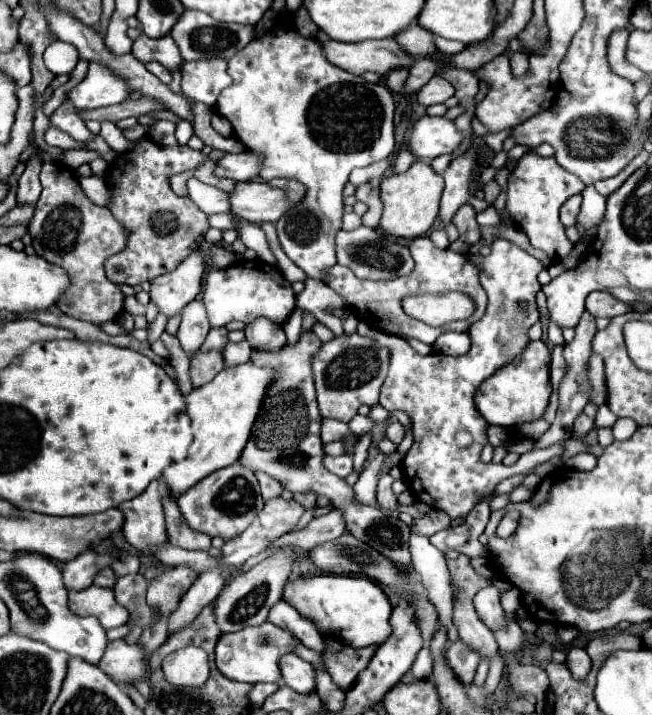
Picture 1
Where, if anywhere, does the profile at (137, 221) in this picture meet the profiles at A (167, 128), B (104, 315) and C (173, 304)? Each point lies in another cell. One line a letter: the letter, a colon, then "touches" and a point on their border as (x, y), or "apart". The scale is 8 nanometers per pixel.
A: touches (160, 144)
B: touches (116, 252)
C: touches (176, 266)

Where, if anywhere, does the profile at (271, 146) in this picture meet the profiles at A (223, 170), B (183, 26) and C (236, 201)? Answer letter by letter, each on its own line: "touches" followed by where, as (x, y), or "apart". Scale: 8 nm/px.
A: touches (256, 155)
B: touches (240, 50)
C: touches (284, 214)

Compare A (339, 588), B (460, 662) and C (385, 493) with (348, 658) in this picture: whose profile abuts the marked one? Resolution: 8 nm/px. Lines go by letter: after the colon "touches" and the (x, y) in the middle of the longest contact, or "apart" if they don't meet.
A: touches (362, 647)
B: apart
C: apart

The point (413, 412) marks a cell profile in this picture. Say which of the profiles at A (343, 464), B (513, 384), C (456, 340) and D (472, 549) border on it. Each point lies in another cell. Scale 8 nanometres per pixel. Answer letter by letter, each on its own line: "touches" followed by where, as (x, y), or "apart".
A: apart
B: touches (485, 379)
C: touches (458, 354)
D: touches (470, 510)

